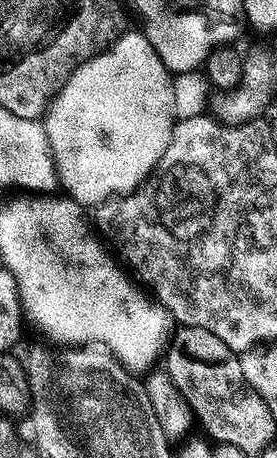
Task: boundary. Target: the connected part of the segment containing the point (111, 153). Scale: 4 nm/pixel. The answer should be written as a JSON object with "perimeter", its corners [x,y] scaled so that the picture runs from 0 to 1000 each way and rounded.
{"perimeter":[[[505,68],[437,72],[372,116],[350,116],[253,162],[152,271],[188,323],[213,410],[231,410],[264,441],[292,452],[343,452],[397,430],[477,419],[534,389],[621,301],[635,255],[621,170]]]}

